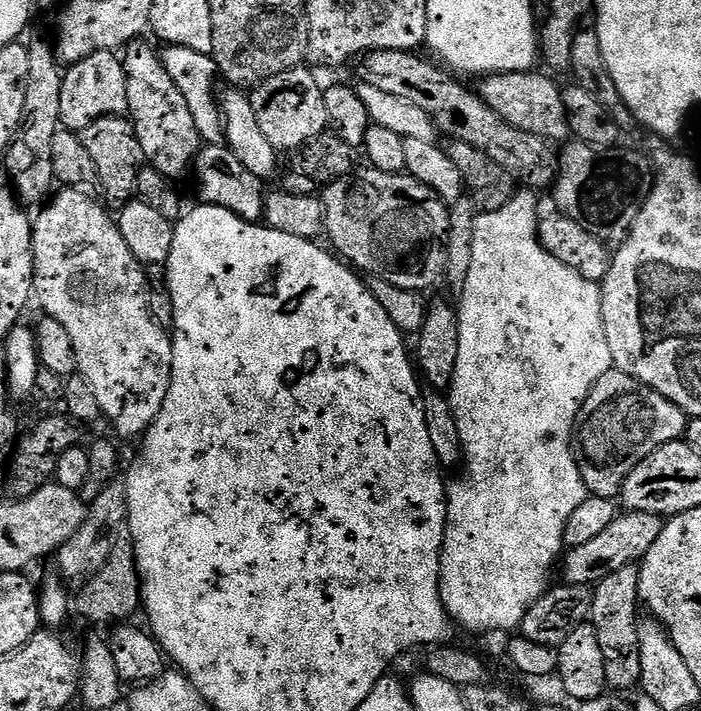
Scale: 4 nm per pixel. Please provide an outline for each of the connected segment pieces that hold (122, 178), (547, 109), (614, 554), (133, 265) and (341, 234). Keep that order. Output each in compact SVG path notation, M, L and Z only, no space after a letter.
M127 115L103 116L90 122L90 126L83 128L78 135L82 146L86 146L90 158L96 163L98 188L104 191L103 199L109 205L116 204L115 206L131 204L137 199L138 178L146 166L146 161L132 120Z
M536 71L499 72L485 76L479 81L478 94L486 102L486 106L490 106L494 114L502 114L502 118L506 118L510 126L526 130L535 136L543 136L549 142L567 141L572 136L572 127L568 121L561 85L556 85L551 75Z
M629 512L617 515L614 522L610 522L610 526L606 526L606 530L602 530L602 534L597 534L590 542L584 543L583 546L577 548L569 548L563 553L562 568L564 564L563 583L573 584L574 586L595 586L601 584L610 574L614 574L614 570L622 570L622 566L630 566L644 559L644 555L650 550L650 546L654 546L654 542L658 542L658 534L662 534L665 521L661 517L656 516L653 512Z
M64 188L60 190L60 193L58 192L39 209L40 217L35 217L32 226L32 283L35 299L37 301L40 299L40 304L44 307L43 311L47 315L53 316L58 322L62 322L62 326L66 326L66 331L70 333L70 338L74 341L74 354L78 354L79 375L84 376L86 382L90 382L90 386L94 386L94 394L98 394L98 406L103 419L105 421L108 419L124 436L143 437L154 422L154 418L158 418L158 410L162 410L162 402L166 402L166 394L170 390L172 381L171 335L162 330L152 318L150 285L145 265L141 264L138 258L134 258L130 246L126 246L126 238L122 238L119 223L114 219L113 213L111 216L107 212L109 209L99 199L96 201L94 197L88 196L92 194L87 191L78 188Z
M371 166L357 167L355 172L338 178L323 189L324 232L328 236L327 243L331 251L339 259L347 262L357 273L365 277L377 276L382 282L390 282L390 286L402 286L402 290L414 290L427 293L444 275L443 247L447 245L450 230L450 208L444 199L430 186L418 182L407 174L386 174Z

